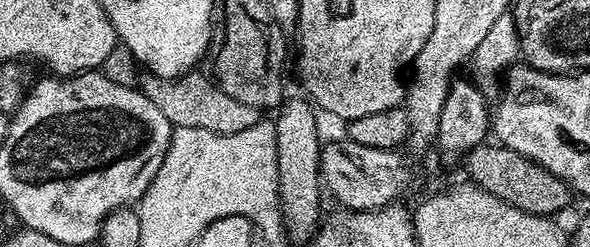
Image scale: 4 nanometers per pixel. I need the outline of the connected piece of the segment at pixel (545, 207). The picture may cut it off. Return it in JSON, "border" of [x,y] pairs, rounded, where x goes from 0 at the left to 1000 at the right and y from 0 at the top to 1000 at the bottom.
{"border":[[[846,579],[807,587],[790,623],[793,700],[802,737],[851,806],[859,830],[902,862],[908,879],[936,879],[949,862],[973,810],[973,785],[954,725],[925,692],[908,652],[886,636],[878,611]]]}

